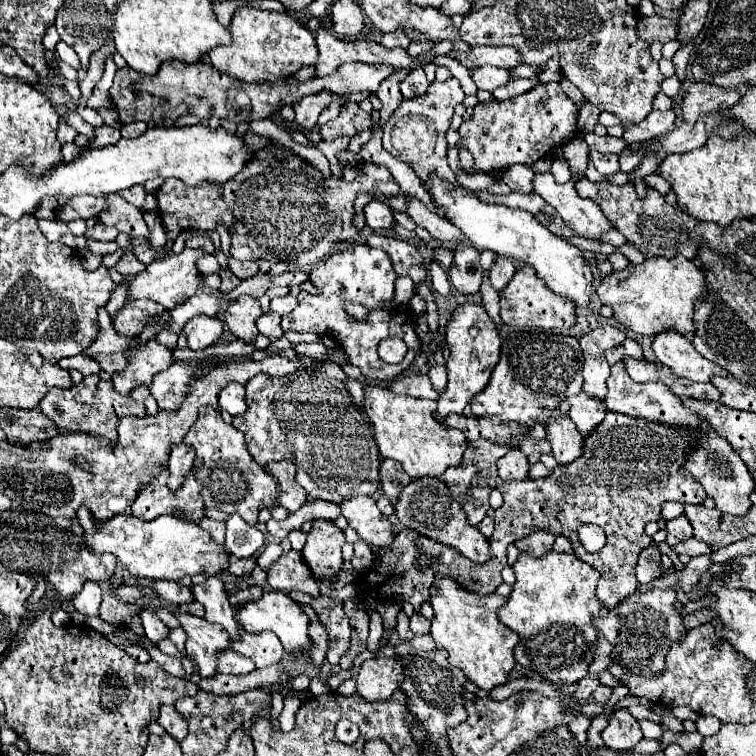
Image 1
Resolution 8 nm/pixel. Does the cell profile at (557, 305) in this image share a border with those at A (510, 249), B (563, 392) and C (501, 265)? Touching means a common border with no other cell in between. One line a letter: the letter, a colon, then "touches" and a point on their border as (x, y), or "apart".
A: touches (548, 287)
B: touches (544, 329)
C: touches (509, 280)

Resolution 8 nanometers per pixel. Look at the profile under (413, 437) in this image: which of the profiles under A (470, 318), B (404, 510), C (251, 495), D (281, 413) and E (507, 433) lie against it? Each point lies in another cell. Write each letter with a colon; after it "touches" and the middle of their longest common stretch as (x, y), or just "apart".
A: touches (434, 411)
B: touches (426, 477)
C: apart
D: touches (372, 431)
E: touches (456, 428)

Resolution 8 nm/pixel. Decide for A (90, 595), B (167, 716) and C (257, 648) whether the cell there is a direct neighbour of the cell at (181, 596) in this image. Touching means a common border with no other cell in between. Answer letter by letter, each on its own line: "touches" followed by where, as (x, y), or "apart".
A: apart
B: apart
C: apart

